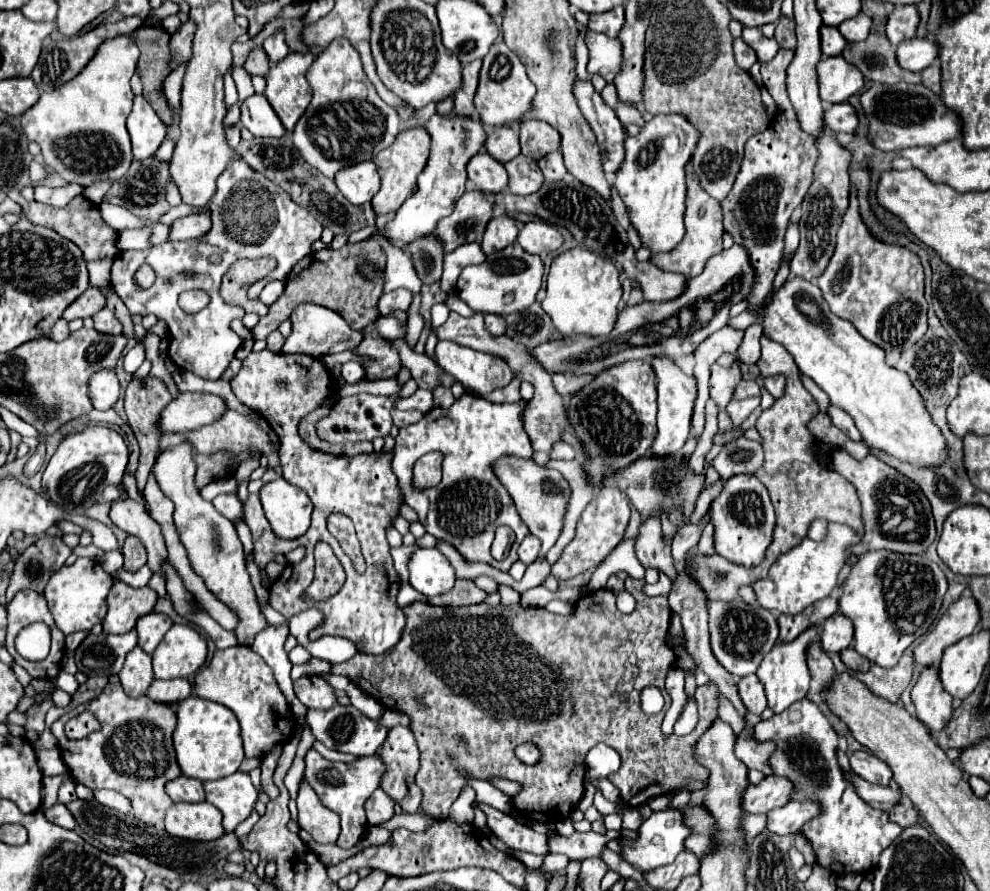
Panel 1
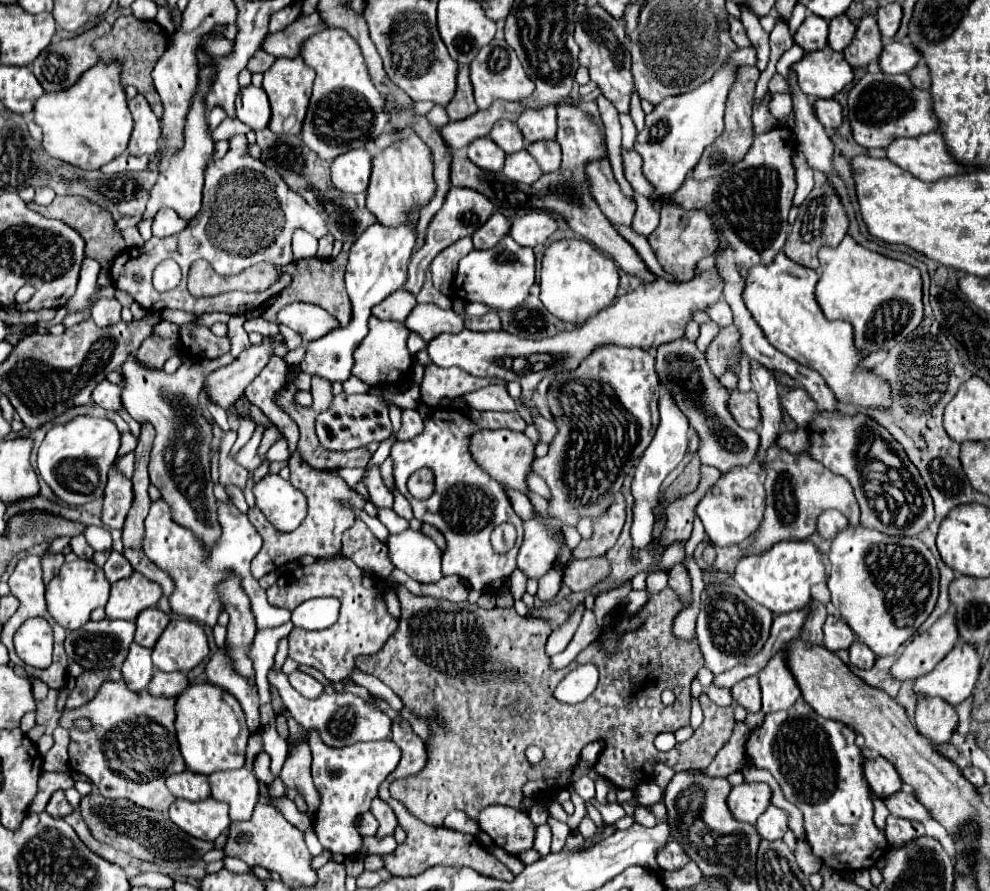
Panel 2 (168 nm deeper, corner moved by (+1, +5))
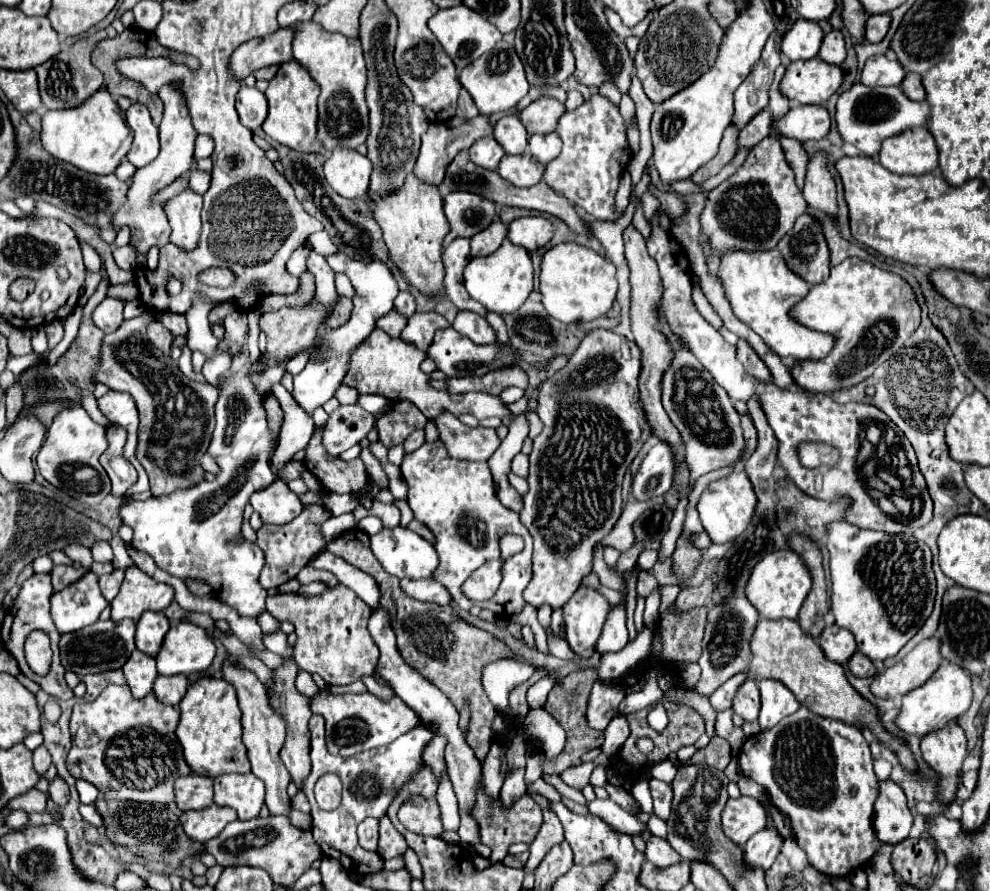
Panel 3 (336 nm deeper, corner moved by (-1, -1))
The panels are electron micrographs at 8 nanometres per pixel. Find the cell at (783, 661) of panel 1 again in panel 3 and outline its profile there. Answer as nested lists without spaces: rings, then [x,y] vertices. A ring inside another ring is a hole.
[[[762,679],[758,681],[758,687],[762,695],[762,709],[760,709],[758,723],[762,729],[774,727],[778,721],[798,711],[800,703],[784,683],[776,679]]]

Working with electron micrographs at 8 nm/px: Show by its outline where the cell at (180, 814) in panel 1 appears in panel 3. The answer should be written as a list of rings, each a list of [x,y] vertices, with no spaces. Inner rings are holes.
[[[210,805],[200,811],[184,811],[180,815],[180,823],[186,835],[198,843],[206,843],[216,835],[220,835],[222,829],[234,819],[236,819],[236,811],[218,805]]]

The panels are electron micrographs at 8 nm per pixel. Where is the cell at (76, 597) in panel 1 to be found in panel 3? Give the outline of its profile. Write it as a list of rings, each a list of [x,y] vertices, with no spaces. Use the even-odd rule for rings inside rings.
[[[94,571],[84,573],[78,581],[54,593],[50,603],[50,613],[60,633],[72,633],[96,623],[100,613],[108,607]]]

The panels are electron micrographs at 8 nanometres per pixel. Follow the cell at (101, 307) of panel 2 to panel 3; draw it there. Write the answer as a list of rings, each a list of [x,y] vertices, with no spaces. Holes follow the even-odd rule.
[[[106,297],[92,313],[92,321],[98,329],[102,329],[104,333],[112,333],[120,327],[120,323],[124,321],[122,317],[122,309],[124,309],[124,303],[120,299],[112,299],[112,297]]]

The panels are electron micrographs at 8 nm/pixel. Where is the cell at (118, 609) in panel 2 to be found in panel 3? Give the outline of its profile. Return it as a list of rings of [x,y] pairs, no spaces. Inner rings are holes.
[[[136,565],[128,567],[126,579],[118,595],[110,603],[112,621],[116,623],[122,619],[138,621],[146,609],[162,611],[170,605],[172,599],[174,599],[174,589],[170,585],[154,581],[144,571],[140,571]]]

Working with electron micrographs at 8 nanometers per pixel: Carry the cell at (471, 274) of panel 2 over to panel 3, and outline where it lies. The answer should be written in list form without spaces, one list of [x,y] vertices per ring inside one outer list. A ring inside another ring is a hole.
[[[504,239],[492,255],[470,259],[464,269],[464,287],[468,295],[478,301],[486,311],[506,315],[520,309],[534,287],[534,267],[530,253],[524,251],[524,247],[516,247],[514,243]]]

